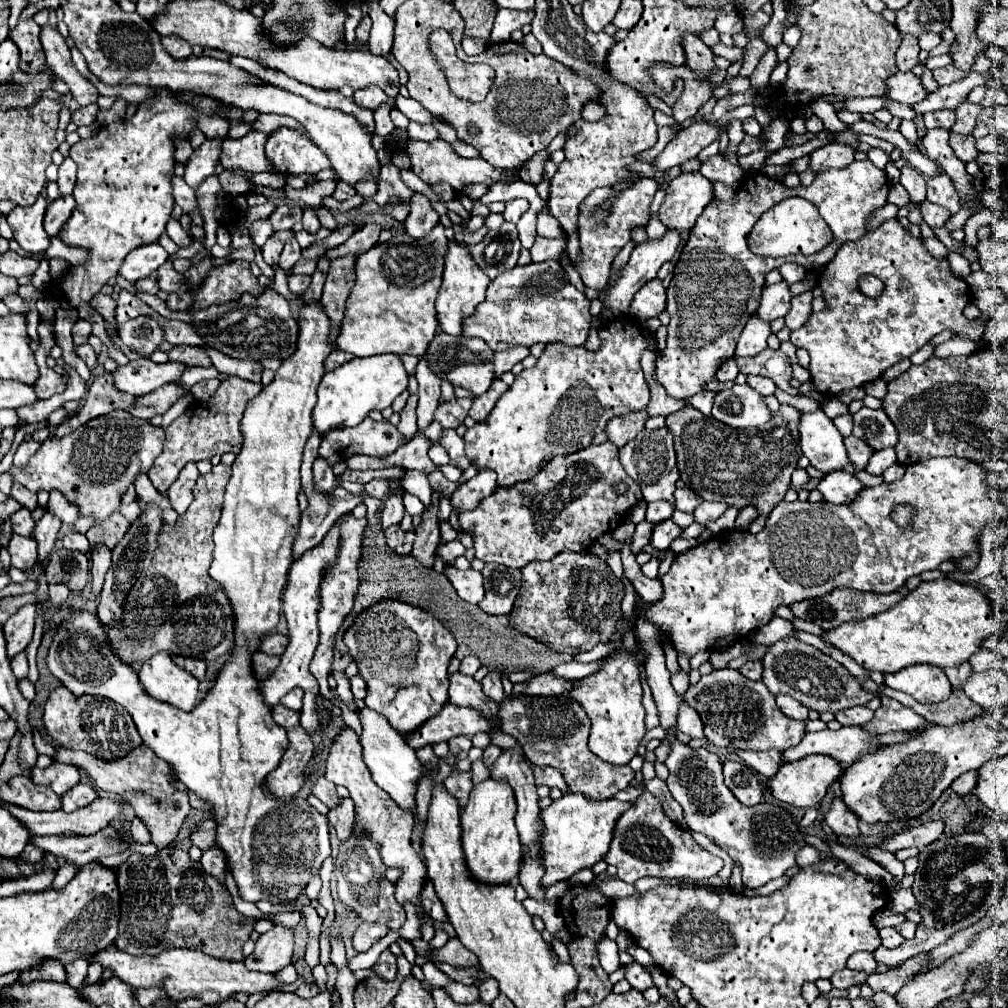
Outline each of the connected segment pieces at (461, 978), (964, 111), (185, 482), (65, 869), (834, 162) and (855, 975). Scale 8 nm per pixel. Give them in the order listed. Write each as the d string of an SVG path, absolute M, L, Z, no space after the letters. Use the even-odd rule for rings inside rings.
M436 964L436 966L442 972L446 972L454 982L464 982L464 984L474 984L480 972L480 966L474 966L474 968L456 968L450 964Z
M962 100L960 106L954 110L956 112L956 124L952 126L952 132L970 134L974 130L974 126L976 126L976 120L978 120L980 110L982 110L982 106L972 104L968 100Z
M186 464L186 468L182 468L178 480L168 488L170 504L172 504L172 508L178 514L184 514L186 508L190 506L190 502L192 502L192 488L194 488L198 476L200 476L200 472L198 472L196 464Z
M73 863L61 866L52 884L53 888L60 891L75 876L78 867Z
M828 144L810 154L808 170L814 174L826 172L830 168L846 168L854 162L854 148L846 144Z
M844 968L840 972L836 972L830 982L834 988L850 988L852 984L858 984L858 982L864 982L866 980L866 972L856 972L856 970L850 970L850 968Z

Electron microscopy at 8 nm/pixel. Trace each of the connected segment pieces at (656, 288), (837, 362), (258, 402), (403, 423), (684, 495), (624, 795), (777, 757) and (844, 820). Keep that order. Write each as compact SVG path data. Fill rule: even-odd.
M654 278L654 280L648 280L636 292L630 306L630 316L644 322L646 318L658 316L658 312L662 312L664 308L666 308L666 290L662 286L662 280Z
M896 218L888 220L878 230L868 232L856 242L842 244L836 256L820 272L818 284L822 288L826 308L822 312L812 312L808 322L790 334L790 340L796 348L806 348L810 352L808 370L812 376L812 384L824 398L838 396L842 390L864 386L866 382L880 378L884 370L888 370L902 358L910 358L918 348L930 342L932 336L942 330L952 330L954 334L962 336L968 334L970 340L980 340L986 332L984 324L980 324L978 320L968 320L962 314L964 306L970 302L968 284L950 272L950 266L944 258L934 260L922 246L922 240L912 238ZM862 274L878 276L884 282L884 292L880 294L880 298L868 298L858 290L858 278Z
M302 304L300 306L300 318L298 318L298 348L292 356L288 356L286 360L282 360L280 368L274 372L274 380L268 384L268 386L262 386L262 392L250 400L250 404L246 406L244 410L244 418L242 418L242 436L244 436L244 444L242 444L242 450L236 454L236 460L232 464L232 476L230 476L230 482L226 486L226 494L224 494L224 506L222 506L222 516L220 516L220 522L218 526L214 528L214 560L212 560L212 566L208 570L210 578L216 580L222 590L226 590L226 596L230 600L230 606L232 606L232 612L234 612L234 646L230 650L230 656L228 660L222 664L222 668L218 670L218 676L214 680L214 688L210 688L210 692L196 704L196 708L192 712L184 712L184 710L176 710L172 708L170 704L162 704L158 700L152 700L150 696L146 696L144 688L140 686L138 682L138 672L134 672L132 666L128 664L122 664L112 652L110 652L110 646L106 642L106 634L102 632L102 624L98 620L98 616L92 616L88 612L80 612L76 614L68 626L64 626L52 646L50 646L50 652L48 652L48 668L50 672L70 690L74 692L74 696L82 696L82 694L94 694L94 696L104 696L104 698L110 698L114 702L118 702L120 706L124 706L130 716L134 718L134 724L138 728L138 734L142 736L142 744L146 744L150 750L154 750L154 754L162 760L166 760L176 778L182 780L188 790L192 790L202 802L208 804L208 812L212 814L212 820L216 822L216 844L222 848L224 856L226 856L226 864L228 864L228 870L232 872L234 880L236 880L236 886L238 886L238 894L242 900L246 902L260 902L260 900L268 900L270 904L288 904L292 900L296 900L304 888L306 888L306 876L316 876L320 872L320 866L322 862L330 856L330 840L328 840L328 832L330 832L330 826L328 826L328 818L324 814L320 814L316 808L312 808L304 798L290 798L290 800L276 800L276 798L268 798L266 796L266 790L264 790L264 780L266 776L278 766L280 762L280 756L286 752L288 748L288 736L286 736L286 730L280 726L280 724L274 724L274 718L272 718L272 706L264 702L264 696L262 696L262 690L260 690L260 684L262 680L258 680L254 676L254 672L250 672L250 656L254 656L254 652L258 652L258 644L262 642L262 636L270 634L276 624L280 620L280 608L282 608L282 590L286 586L286 580L288 580L288 570L294 562L294 556L292 556L292 548L294 548L294 534L298 534L298 520L300 520L300 508L298 508L298 492L300 492L300 462L302 462L302 452L304 452L304 444L306 440L310 438L310 432L312 432L312 410L316 406L316 388L326 372L324 368L324 362L326 358L336 350L336 342L330 340L330 334L332 334L332 324L328 320L328 316L322 312L322 304Z
M416 394L410 396L408 402L406 402L406 406L404 406L404 410L400 412L398 432L404 436L404 440L410 440L418 432L418 428L416 428L416 412L414 412L416 410L416 400L418 400Z
M690 488L676 490L674 498L676 498L676 510L682 510L682 512L694 512L694 508L698 508L698 504L702 504L702 498L696 496Z
M638 784L638 786L628 786L628 788L624 788L622 792L616 792L614 796L616 796L616 798L620 798L620 800L634 802L634 800L638 800L638 796L640 796L644 790L646 790L646 786L644 786L644 784Z
M742 750L736 754L740 756L740 760L744 764L748 764L752 770L756 770L758 774L762 774L766 778L772 778L778 772L778 766L784 764L782 752L778 752L778 750L762 750L762 752Z
M840 796L832 802L832 810L826 814L826 824L834 830L836 836L844 836L852 840L862 836L858 830L858 818L844 806Z

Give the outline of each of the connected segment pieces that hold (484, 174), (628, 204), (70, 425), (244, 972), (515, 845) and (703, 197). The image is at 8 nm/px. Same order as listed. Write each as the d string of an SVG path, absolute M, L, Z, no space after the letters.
M408 140L406 150L410 154L414 174L418 174L426 184L448 182L454 190L462 190L466 184L474 184L474 182L484 182L488 186L492 186L496 182L514 182L514 180L518 180L518 172L520 172L520 168L514 168L514 172L504 170L504 168L494 168L492 164L488 164L482 158L474 158L474 160L460 158L446 140L432 140L432 142Z
M642 178L638 184L622 192L618 200L614 202L614 208L610 208L606 220L602 223L596 223L594 219L594 209L602 200L608 200L612 196L612 186L602 186L596 188L579 207L578 226L580 236L580 246L582 246L582 262L578 264L578 272L582 276L582 282L594 290L602 290L608 282L610 266L614 256L622 250L622 246L630 240L630 232L636 226L646 226L650 218L650 204L654 200L654 194L658 190L658 182L652 178Z
M104 372L102 376L94 378L92 384L88 386L86 398L82 408L70 418L66 418L58 428L56 428L56 436L64 436L70 434L72 430L76 430L78 426L82 426L84 422L108 414L110 410L116 408L130 408L130 404L134 404L134 396L126 396L126 392L118 392L118 388L114 388L114 374Z
M108 948L104 952L98 952L94 956L96 962L100 962L104 968L112 968L114 976L124 980L126 984L134 988L150 988L164 980L164 988L170 998L174 1000L186 1000L196 998L206 1004L222 1004L226 1000L232 1000L234 994L258 994L258 992L270 992L282 986L276 974L264 974L248 970L242 962L226 962L212 956L206 956L198 950L166 950L154 958L150 956L130 956L126 952L120 952L118 948Z
M484 780L474 786L470 792L470 802L464 808L462 822L462 850L466 856L468 872L474 880L486 886L510 884L522 866L522 846L518 838L518 830L514 826L516 802L512 788L504 782Z
M682 172L666 190L666 198L660 206L660 220L666 228L684 232L694 226L710 200L714 200L712 182L700 172Z

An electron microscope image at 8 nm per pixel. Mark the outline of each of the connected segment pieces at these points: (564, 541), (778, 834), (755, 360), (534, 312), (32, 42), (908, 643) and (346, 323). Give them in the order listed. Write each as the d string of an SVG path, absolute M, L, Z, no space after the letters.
M612 442L598 446L588 446L584 450L572 452L570 456L554 456L538 476L516 482L514 488L498 488L492 496L482 500L478 508L460 514L460 526L472 534L476 558L482 562L504 564L510 568L524 568L532 560L550 560L564 550L584 552L602 534L616 530L628 510L642 500L638 484L624 472L618 460L618 448Z
M674 740L666 766L670 770L666 784L684 808L688 830L700 832L720 846L742 868L742 882L748 890L780 878L796 864L796 854L806 846L806 840L802 828L790 818L792 814L776 804L760 802L756 806L744 806L738 802L722 782L722 764L714 752L706 748L692 750L688 744Z
M766 348L758 356L738 358L736 364L742 374L758 374L758 376L772 378L778 384L778 388L782 388L784 392L793 396L799 395L799 390L790 385L790 378L792 378L790 362L780 350Z
M558 260L516 266L490 282L486 300L478 312L464 322L466 336L482 338L492 350L530 346L536 342L562 342L568 346L584 344L590 330L590 300L570 282L558 286Z
M32 18L26 22L18 22L12 28L10 40L14 40L14 44L20 50L20 70L22 72L32 74L32 76L42 74L42 72L46 72L48 76L54 74L50 66L46 64L44 48L40 44L40 26Z
M938 578L934 582L922 582L892 610L842 624L840 628L828 630L822 640L850 654L862 668L888 674L914 664L932 664L940 668L964 664L974 652L978 652L982 640L1004 628L1006 622L994 612L994 606L982 596L982 592L974 586Z
M436 224L422 240L398 236L360 254L356 260L356 284L346 302L338 348L358 358L376 354L412 354L420 358L440 328L434 300L442 282L448 244L444 226Z

